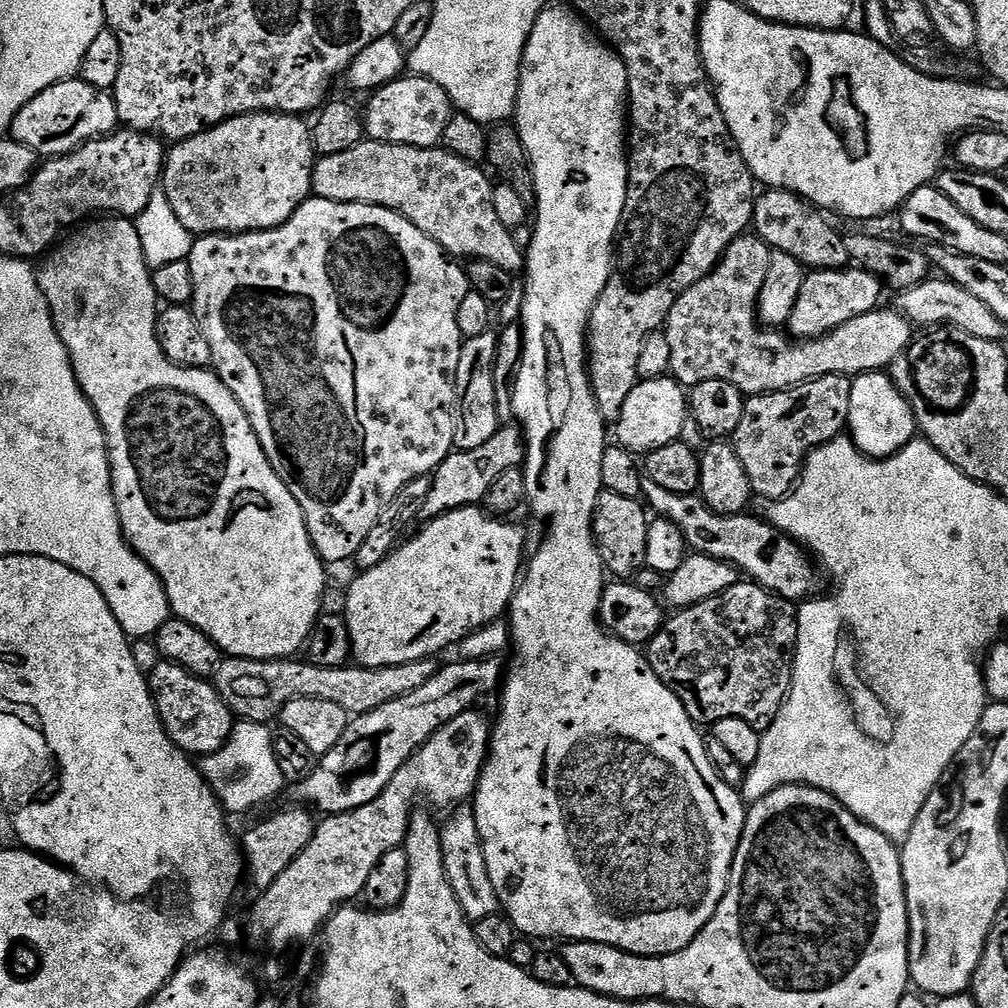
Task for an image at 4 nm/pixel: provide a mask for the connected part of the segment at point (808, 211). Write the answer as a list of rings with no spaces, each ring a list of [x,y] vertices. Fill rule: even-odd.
[[[768,188],[756,197],[751,227],[769,248],[790,254],[790,258],[798,258],[805,269],[849,267],[844,236],[836,233],[835,226],[827,219],[831,220],[816,205],[803,200],[797,192],[787,192],[785,188]]]

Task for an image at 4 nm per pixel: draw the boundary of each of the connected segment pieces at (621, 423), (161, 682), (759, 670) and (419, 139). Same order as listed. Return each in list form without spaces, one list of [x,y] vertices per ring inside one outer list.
[[[659,376],[657,380],[640,380],[630,390],[626,406],[622,406],[620,419],[615,421],[619,447],[628,448],[634,454],[647,454],[667,444],[675,444],[685,435],[683,422],[690,415],[690,400],[684,385],[675,378]]]
[[[161,659],[154,666],[154,670],[146,676],[146,679],[162,726],[168,737],[182,751],[193,757],[203,758],[228,741],[234,723],[232,711],[228,709],[226,702],[222,702],[215,687],[207,679],[191,676],[182,666],[165,659]]]
[[[751,582],[735,584],[730,586],[730,590],[718,594],[714,598],[679,609],[672,614],[676,616],[669,615],[664,621],[664,627],[646,645],[648,664],[654,670],[654,674],[658,674],[661,682],[682,702],[686,714],[690,714],[690,718],[697,726],[711,726],[722,722],[722,718],[742,718],[742,722],[750,722],[750,726],[761,730],[766,729],[774,722],[774,718],[780,712],[780,707],[788,699],[788,689],[792,687],[792,662],[796,655],[796,639],[798,638],[797,611],[797,605],[793,601],[775,596],[773,592],[766,591],[760,584]]]
[[[411,74],[401,75],[398,80],[391,80],[389,84],[384,84],[377,88],[375,92],[367,97],[368,109],[363,109],[362,119],[364,130],[369,140],[377,140],[383,144],[405,144],[415,148],[434,148],[444,139],[446,122],[454,115],[452,99],[438,86],[438,82],[430,82],[421,76]]]

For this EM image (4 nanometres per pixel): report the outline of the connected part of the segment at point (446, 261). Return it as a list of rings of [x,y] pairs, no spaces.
[[[321,196],[309,198],[302,206],[298,206],[298,210],[294,210],[294,214],[289,220],[284,224],[279,224],[276,228],[267,228],[261,232],[201,235],[199,238],[193,239],[187,262],[194,282],[194,294],[190,307],[206,334],[206,342],[210,342],[211,367],[220,377],[221,382],[228,387],[230,394],[234,394],[234,398],[238,398],[242,410],[246,410],[246,414],[250,418],[250,426],[254,430],[270,466],[274,466],[278,478],[282,478],[282,482],[286,482],[286,490],[290,490],[290,494],[294,494],[294,498],[298,498],[298,506],[302,506],[302,514],[308,527],[308,537],[320,559],[328,566],[340,564],[343,560],[351,561],[355,557],[358,546],[362,546],[363,540],[366,539],[366,533],[373,528],[374,522],[378,522],[378,514],[382,514],[382,510],[391,502],[394,494],[398,494],[398,490],[402,490],[407,484],[417,480],[419,476],[431,477],[442,461],[456,448],[456,439],[454,438],[454,430],[456,429],[456,375],[458,374],[460,355],[464,349],[462,337],[458,330],[458,306],[462,306],[462,298],[466,298],[466,294],[470,290],[467,271],[463,267],[459,268],[456,265],[459,263],[449,256],[443,248],[440,248],[438,242],[426,238],[426,234],[422,234],[422,230],[418,230],[418,226],[414,226],[394,210],[382,206],[370,206],[369,204],[343,204],[333,200],[324,200]]]

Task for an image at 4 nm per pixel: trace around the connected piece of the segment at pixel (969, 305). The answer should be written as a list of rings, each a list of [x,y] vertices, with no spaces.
[[[929,278],[923,280],[918,286],[907,288],[895,298],[895,311],[905,316],[914,326],[951,326],[966,330],[966,334],[974,334],[974,338],[986,338],[987,340],[1003,341],[1006,324],[999,320],[990,307],[981,299],[974,297],[962,286],[955,284],[947,278]]]

